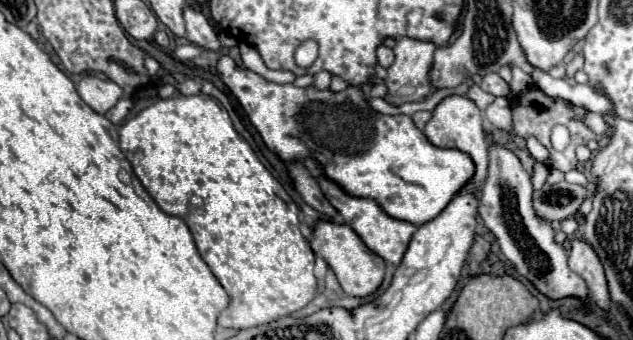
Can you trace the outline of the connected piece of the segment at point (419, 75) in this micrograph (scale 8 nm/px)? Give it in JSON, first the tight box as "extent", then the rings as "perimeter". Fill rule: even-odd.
{"extent":[384,38,436,104],"perimeter":[[[398,38],[394,46],[396,60],[388,68],[388,76],[384,84],[388,86],[388,94],[384,96],[386,102],[402,104],[408,98],[398,96],[400,86],[412,86],[412,100],[424,100],[432,86],[428,80],[428,70],[432,66],[432,54],[436,46],[432,42],[420,42],[414,38]]]}

